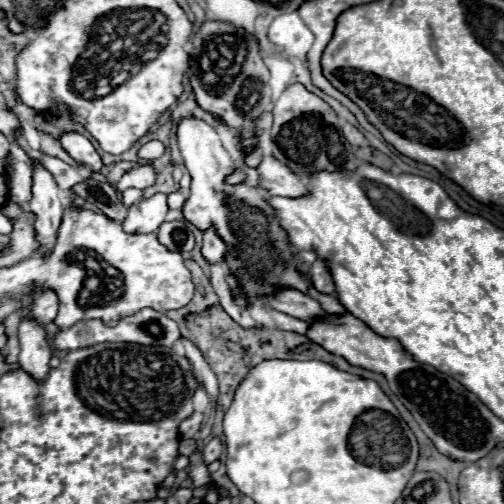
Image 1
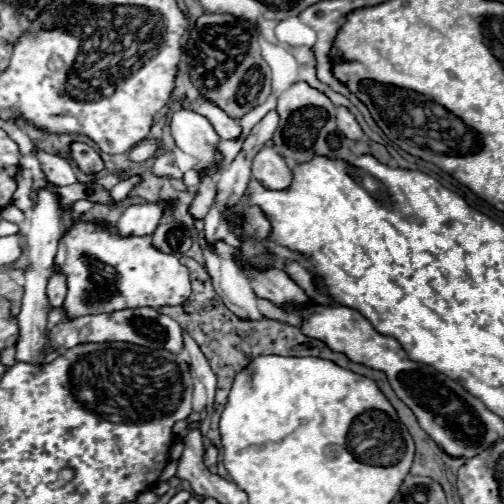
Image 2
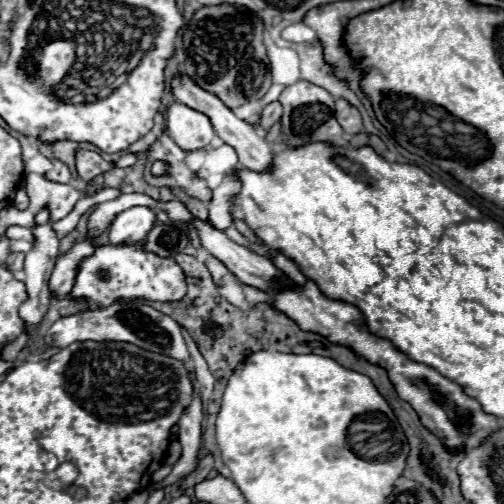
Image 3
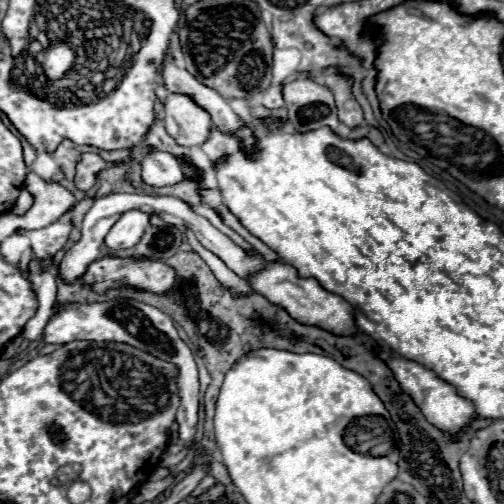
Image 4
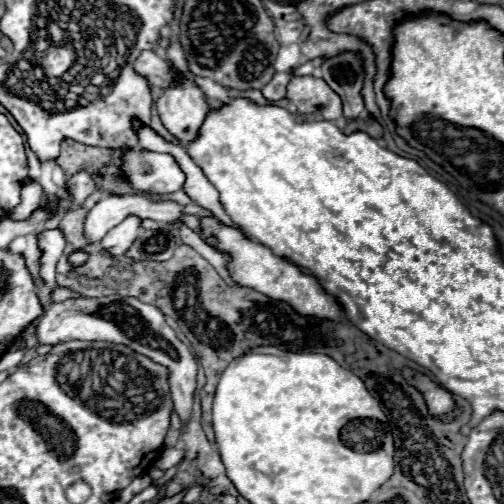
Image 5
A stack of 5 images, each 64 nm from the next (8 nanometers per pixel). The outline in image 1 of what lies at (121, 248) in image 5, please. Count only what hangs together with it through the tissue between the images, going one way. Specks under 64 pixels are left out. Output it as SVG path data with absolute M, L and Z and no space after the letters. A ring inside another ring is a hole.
M154 194L148 200L140 200L128 208L128 216L122 222L124 232L156 232L168 214L166 194Z

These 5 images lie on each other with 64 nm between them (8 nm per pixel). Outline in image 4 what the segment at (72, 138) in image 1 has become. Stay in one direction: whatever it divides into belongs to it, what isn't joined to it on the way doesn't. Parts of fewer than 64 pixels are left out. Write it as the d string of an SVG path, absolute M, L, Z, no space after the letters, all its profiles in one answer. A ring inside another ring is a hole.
M84 154L82 160L78 162L78 168L76 168L76 176L74 176L74 182L76 182L76 188L78 190L90 190L94 184L96 184L96 172L106 168L108 162L104 162L98 154Z

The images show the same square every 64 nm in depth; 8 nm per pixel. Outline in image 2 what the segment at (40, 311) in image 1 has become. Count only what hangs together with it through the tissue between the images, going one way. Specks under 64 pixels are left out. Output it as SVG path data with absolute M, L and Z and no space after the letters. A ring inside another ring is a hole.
M54 272L52 278L48 280L48 300L50 300L50 306L56 308L56 306L62 306L64 304L64 298L66 298L66 276L62 272Z

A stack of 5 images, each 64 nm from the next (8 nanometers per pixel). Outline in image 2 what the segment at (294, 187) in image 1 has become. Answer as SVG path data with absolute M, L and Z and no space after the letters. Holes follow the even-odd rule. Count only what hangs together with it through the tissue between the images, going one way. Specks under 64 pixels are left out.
M272 146L258 150L252 160L252 176L262 184L268 184L268 188L286 188L288 180L292 180L286 160Z

